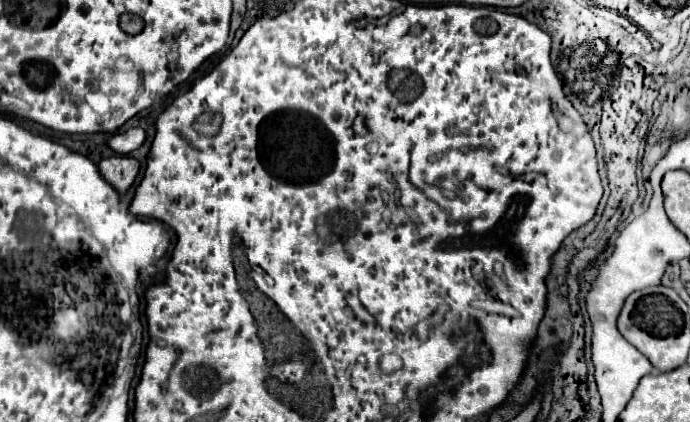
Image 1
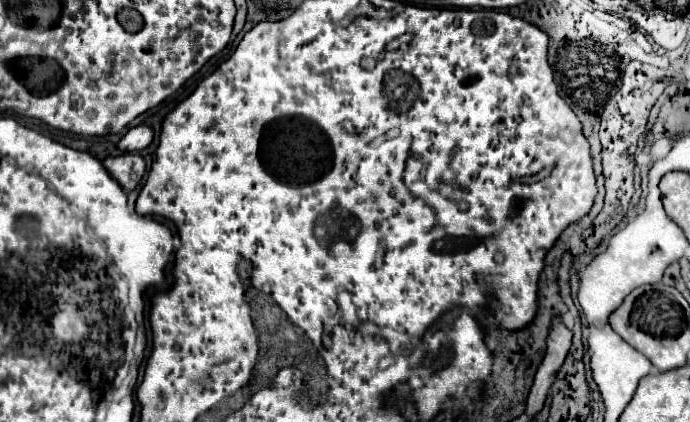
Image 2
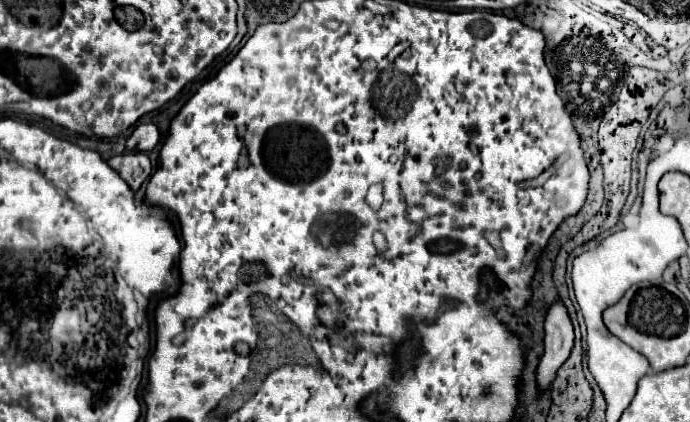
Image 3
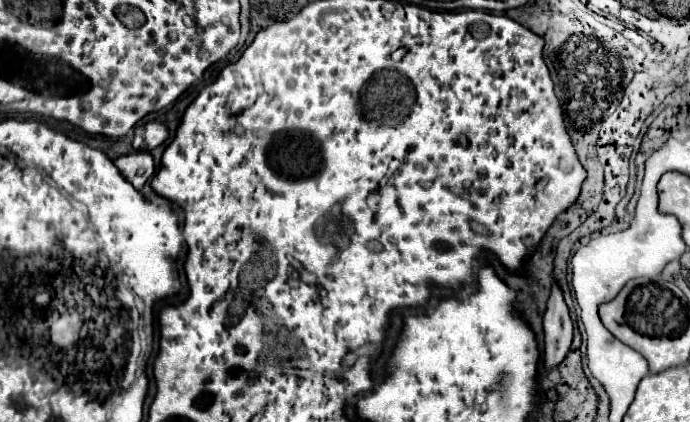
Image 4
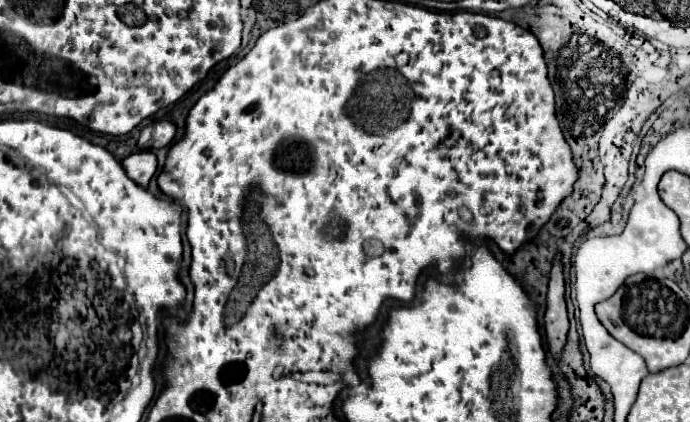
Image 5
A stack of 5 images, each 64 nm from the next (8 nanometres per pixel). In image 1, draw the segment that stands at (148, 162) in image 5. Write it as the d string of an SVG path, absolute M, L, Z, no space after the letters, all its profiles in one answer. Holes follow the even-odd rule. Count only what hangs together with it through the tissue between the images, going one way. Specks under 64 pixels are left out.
M112 156L104 158L98 168L106 176L106 180L116 186L120 194L126 194L140 172L140 162L130 156Z

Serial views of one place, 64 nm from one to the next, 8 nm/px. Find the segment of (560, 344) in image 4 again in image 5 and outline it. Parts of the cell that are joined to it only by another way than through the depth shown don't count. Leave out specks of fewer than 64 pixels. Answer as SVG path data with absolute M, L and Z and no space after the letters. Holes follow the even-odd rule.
M558 252L550 270L550 284L548 284L548 310L544 316L546 322L546 336L550 350L560 354L568 334L568 314L564 302L564 276L562 276L562 254Z

